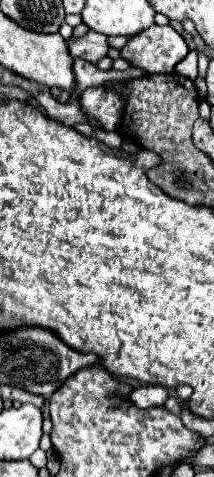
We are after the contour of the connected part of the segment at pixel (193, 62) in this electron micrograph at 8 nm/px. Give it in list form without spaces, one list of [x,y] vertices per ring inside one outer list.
[[[190,50],[188,56],[176,64],[174,72],[180,76],[186,76],[190,80],[196,80],[196,76],[198,76],[198,52]]]

